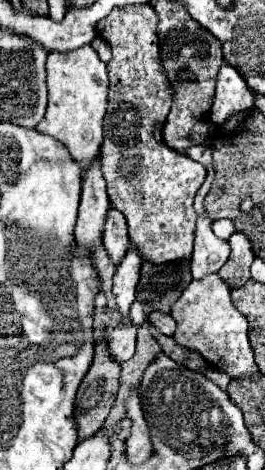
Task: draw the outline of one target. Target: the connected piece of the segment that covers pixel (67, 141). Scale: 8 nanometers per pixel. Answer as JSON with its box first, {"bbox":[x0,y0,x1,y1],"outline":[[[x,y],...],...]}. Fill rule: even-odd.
{"bbox":[35,45,109,171],"outline":[[[83,45],[69,53],[51,53],[47,57],[47,87],[47,111],[35,129],[59,139],[71,153],[73,161],[87,171],[87,167],[99,157],[99,145],[103,139],[103,115],[109,89],[105,63],[91,45]]]}

